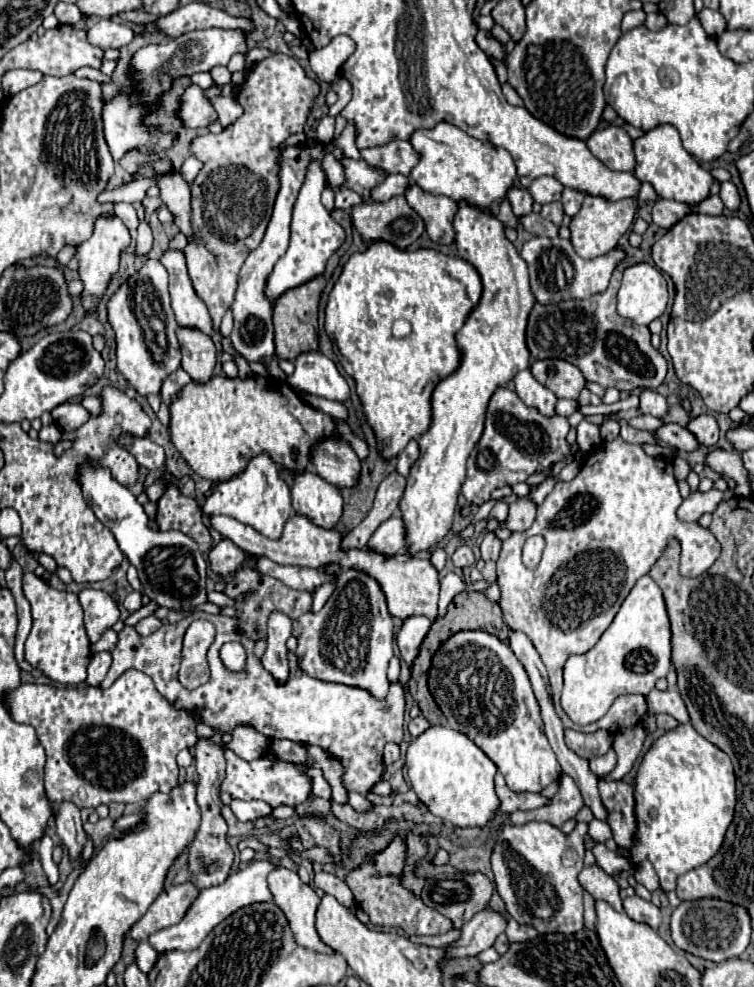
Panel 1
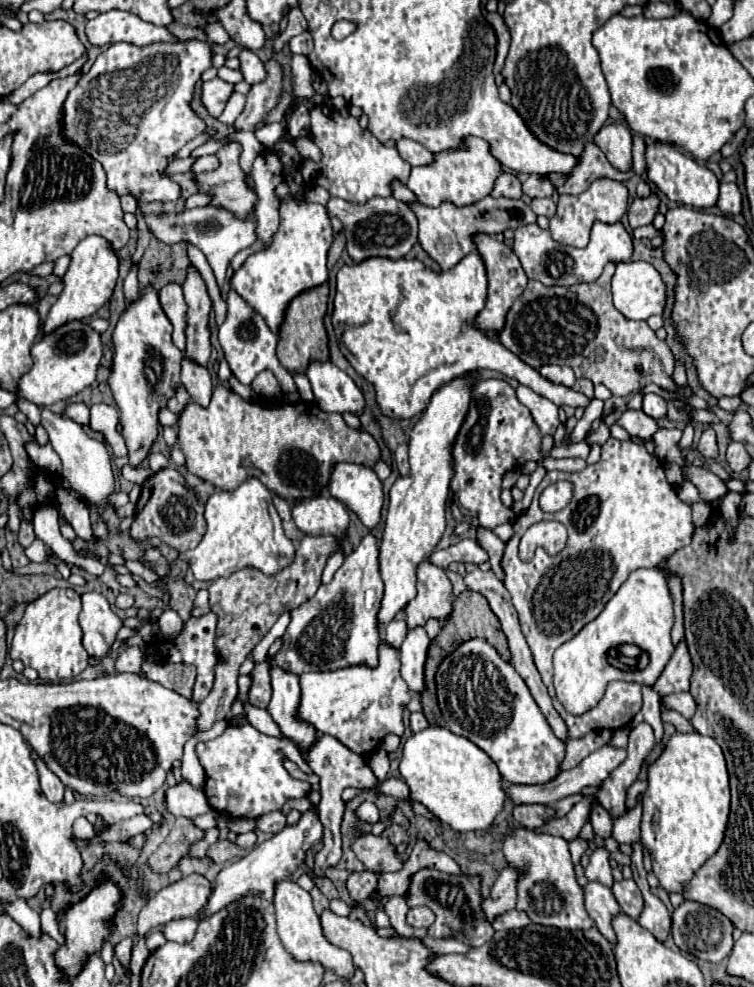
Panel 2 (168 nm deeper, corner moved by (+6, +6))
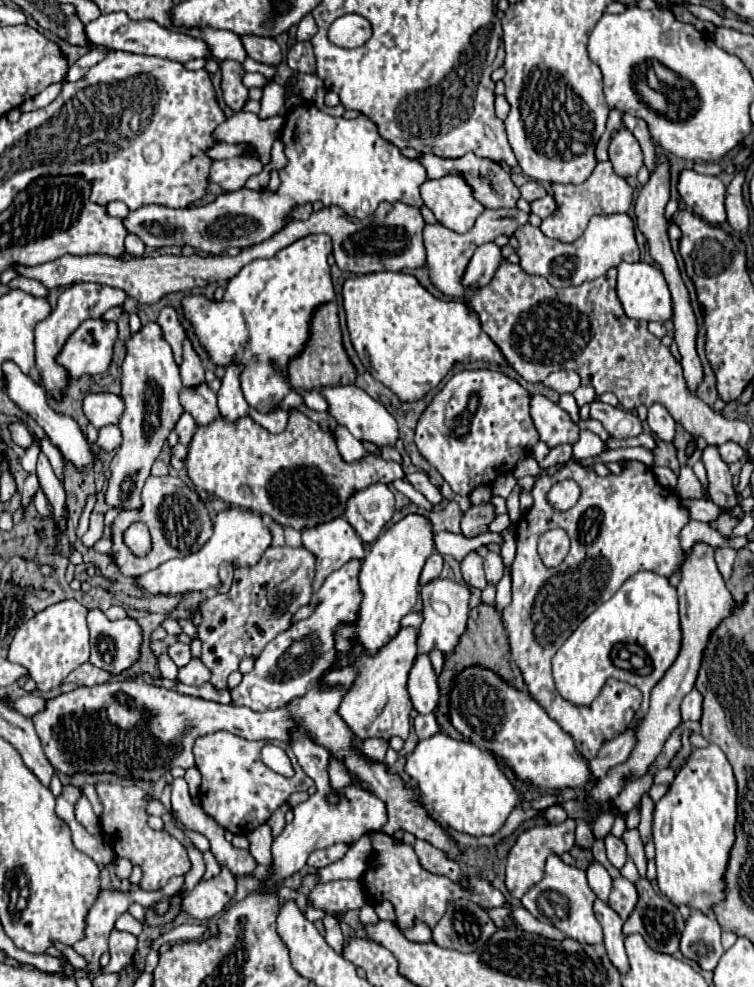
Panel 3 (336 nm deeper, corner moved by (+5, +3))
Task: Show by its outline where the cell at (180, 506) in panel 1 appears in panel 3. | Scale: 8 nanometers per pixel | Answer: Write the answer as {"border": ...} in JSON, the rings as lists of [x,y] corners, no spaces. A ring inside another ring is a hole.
{"border":[[[148,478],[142,490],[142,508],[136,512],[122,512],[112,524],[112,554],[114,554],[114,564],[120,568],[122,576],[142,576],[152,568],[158,568],[162,562],[172,560],[172,558],[184,558],[192,552],[198,552],[208,538],[212,536],[212,522],[208,518],[208,510],[204,502],[198,498],[194,490],[190,490],[180,478]],[[132,520],[144,520],[150,528],[152,534],[152,552],[144,558],[132,556],[128,548],[124,548],[124,528],[132,524]]]}

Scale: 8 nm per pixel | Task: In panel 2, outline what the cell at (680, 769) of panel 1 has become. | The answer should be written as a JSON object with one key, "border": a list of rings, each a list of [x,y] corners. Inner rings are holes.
{"border":[[[697,731],[675,733],[667,741],[663,753],[647,769],[647,791],[643,793],[643,819],[641,819],[641,843],[649,851],[653,861],[653,873],[661,887],[671,891],[683,891],[695,869],[703,865],[721,845],[727,817],[730,813],[729,773],[721,747],[713,737],[705,737]]]}

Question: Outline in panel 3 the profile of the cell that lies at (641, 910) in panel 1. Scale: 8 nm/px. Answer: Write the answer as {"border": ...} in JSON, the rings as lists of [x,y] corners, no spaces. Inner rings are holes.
{"border":[[[622,876],[616,878],[616,880],[614,880],[614,888],[612,888],[612,892],[610,892],[610,898],[608,898],[608,906],[610,906],[614,912],[618,912],[618,916],[620,916],[622,920],[626,920],[626,918],[630,916],[632,908],[636,906],[636,902],[638,902],[636,886],[634,886],[630,880],[622,878]]]}

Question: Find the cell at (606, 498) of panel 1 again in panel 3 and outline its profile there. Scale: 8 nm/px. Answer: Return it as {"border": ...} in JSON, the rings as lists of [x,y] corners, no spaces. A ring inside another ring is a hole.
{"border":[[[638,460],[628,462],[620,476],[610,474],[606,478],[600,478],[596,472],[584,470],[580,464],[566,464],[558,472],[554,472],[552,476],[538,476],[532,496],[534,496],[534,506],[522,514],[522,518],[518,520],[518,526],[516,526],[518,550],[516,550],[516,560],[512,564],[512,604],[508,608],[504,608],[502,620],[506,626],[508,638],[510,638],[512,658],[524,676],[524,682],[528,686],[528,694],[546,710],[546,714],[552,720],[556,720],[560,724],[560,728],[564,732],[568,732],[574,738],[574,744],[580,750],[580,754],[586,760],[594,760],[598,750],[606,742],[614,740],[618,734],[622,734],[628,728],[636,710],[640,708],[642,694],[636,686],[610,678],[592,704],[574,706],[572,702],[564,700],[558,694],[554,680],[552,680],[550,660],[556,654],[556,650],[560,648],[560,642],[566,642],[570,638],[570,634],[578,628],[578,624],[584,618],[588,618],[602,602],[610,600],[614,596],[614,592],[632,574],[636,574],[640,570],[650,570],[650,572],[670,578],[672,574],[676,574],[680,570],[682,560],[684,560],[684,550],[680,546],[680,530],[688,524],[690,518],[688,518],[688,512],[680,506],[676,492],[660,486],[656,482],[654,474]],[[566,478],[572,478],[580,486],[582,494],[580,494],[580,500],[576,502],[576,506],[562,512],[562,510],[554,510],[550,506],[550,502],[546,500],[546,496],[556,482],[566,480]],[[552,528],[566,530],[566,534],[572,542],[570,554],[564,558],[564,562],[558,566],[558,570],[544,568],[538,552],[534,552],[534,546],[538,544],[540,536]]]}

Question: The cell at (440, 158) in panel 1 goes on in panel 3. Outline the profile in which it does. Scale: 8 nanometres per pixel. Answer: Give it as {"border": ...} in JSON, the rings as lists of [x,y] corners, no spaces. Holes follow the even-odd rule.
{"border":[[[460,176],[426,180],[420,194],[424,204],[434,212],[436,220],[458,234],[468,232],[484,210],[484,206],[474,200],[472,190],[468,184],[464,184],[464,180],[460,180]]]}

